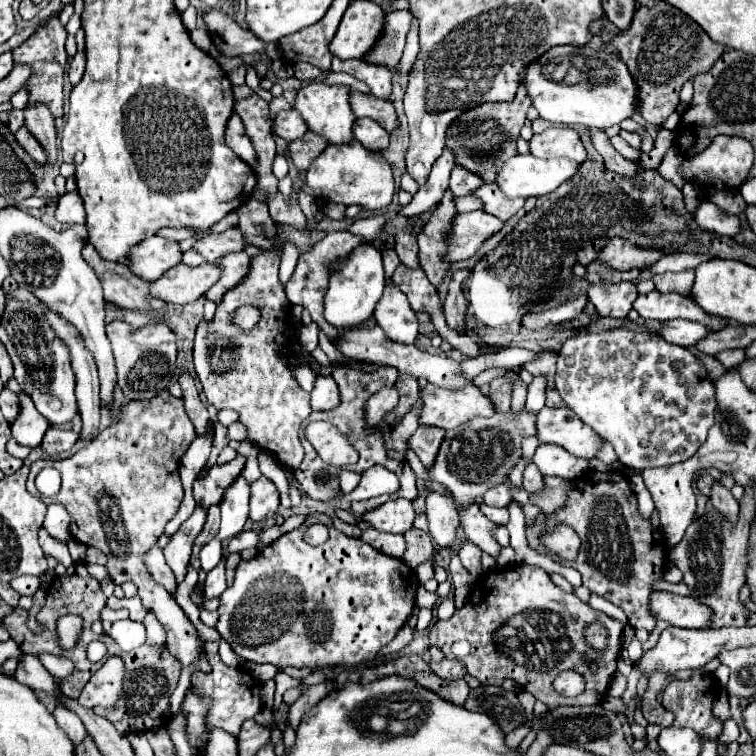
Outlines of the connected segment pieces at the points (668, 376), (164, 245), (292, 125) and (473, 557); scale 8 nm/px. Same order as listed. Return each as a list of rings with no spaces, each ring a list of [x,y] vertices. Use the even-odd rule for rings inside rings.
[[[625,328],[579,334],[567,340],[557,358],[555,388],[567,408],[615,448],[619,462],[635,470],[671,466],[691,458],[707,438],[715,414],[713,382],[707,378],[707,370],[697,356],[683,346],[665,342],[657,334],[641,334]]]
[[[151,236],[143,240],[143,244],[137,244],[131,250],[127,266],[137,276],[143,276],[143,280],[153,282],[159,276],[163,276],[169,268],[177,266],[181,260],[183,260],[183,252],[177,240]]]
[[[289,110],[289,112],[279,112],[273,118],[273,132],[281,138],[285,138],[287,142],[293,142],[297,138],[301,138],[307,132],[307,124],[303,120],[303,116],[297,110]]]
[[[465,542],[459,550],[459,558],[461,558],[461,564],[465,566],[465,570],[471,574],[471,576],[481,576],[483,570],[481,570],[481,548],[475,546],[473,542]]]

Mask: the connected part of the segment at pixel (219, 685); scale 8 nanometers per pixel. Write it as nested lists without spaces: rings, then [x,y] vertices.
[[[205,642],[205,652],[207,652],[209,664],[213,666],[213,672],[211,674],[194,672],[191,678],[191,686],[197,690],[199,696],[211,700],[211,710],[207,714],[207,724],[215,726],[215,728],[221,728],[221,730],[235,736],[235,732],[239,732],[243,720],[253,718],[261,708],[259,680],[255,676],[251,676],[247,670],[243,670],[243,668],[225,666],[221,662],[221,658],[219,658],[217,642]]]

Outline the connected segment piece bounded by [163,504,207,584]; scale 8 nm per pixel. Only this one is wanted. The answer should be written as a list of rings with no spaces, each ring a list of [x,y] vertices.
[[[197,504],[195,512],[183,522],[179,532],[171,536],[171,542],[163,550],[165,552],[165,560],[171,566],[177,584],[181,584],[185,574],[187,574],[187,564],[189,564],[189,558],[191,558],[191,548],[193,548],[195,538],[203,530],[205,520],[207,520],[207,510],[201,504]]]

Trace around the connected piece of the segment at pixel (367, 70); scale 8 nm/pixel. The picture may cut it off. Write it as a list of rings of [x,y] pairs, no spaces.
[[[333,56],[331,70],[333,72],[347,72],[347,74],[363,80],[371,88],[373,96],[389,100],[391,72],[385,66],[377,66],[377,64],[363,62],[363,60],[341,60],[341,58]]]

